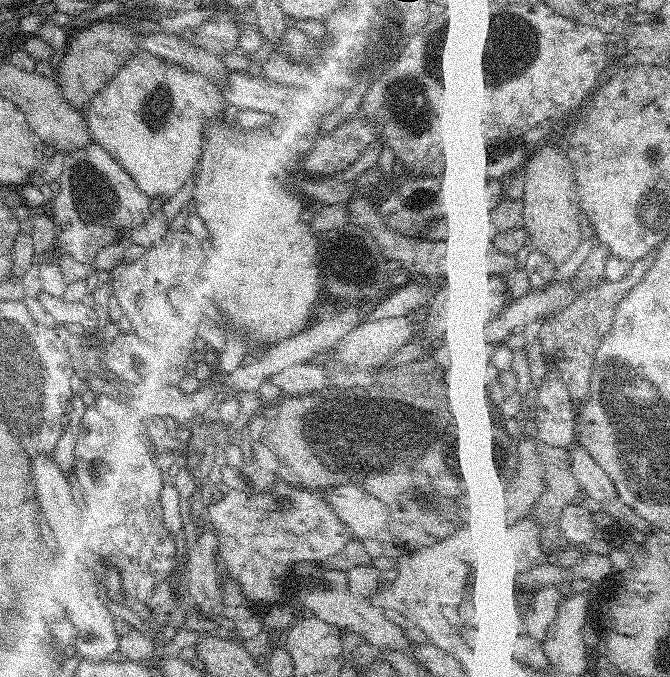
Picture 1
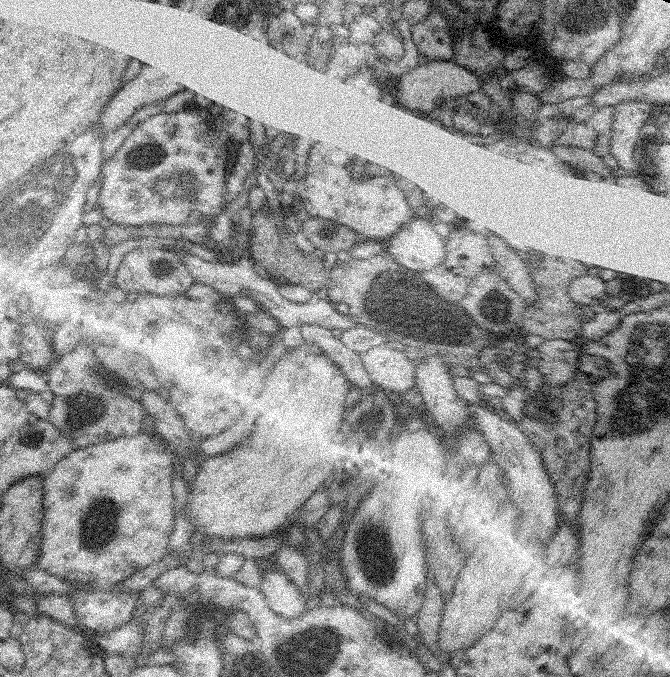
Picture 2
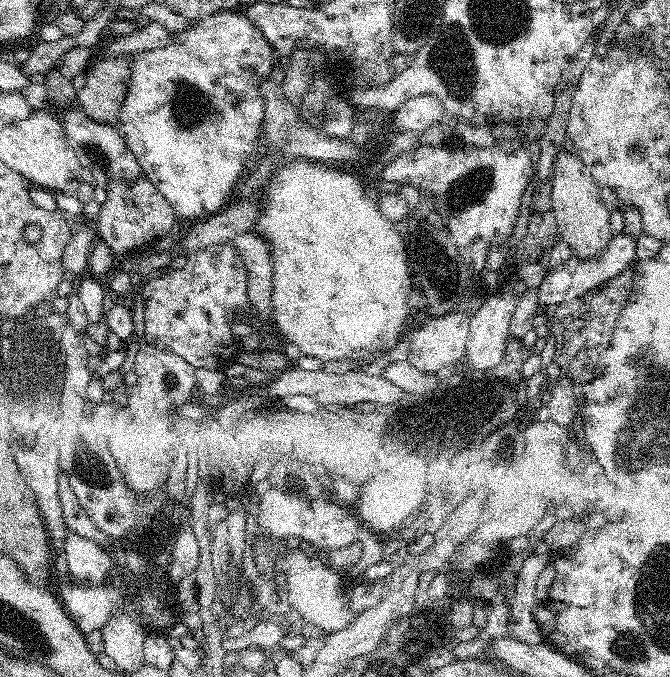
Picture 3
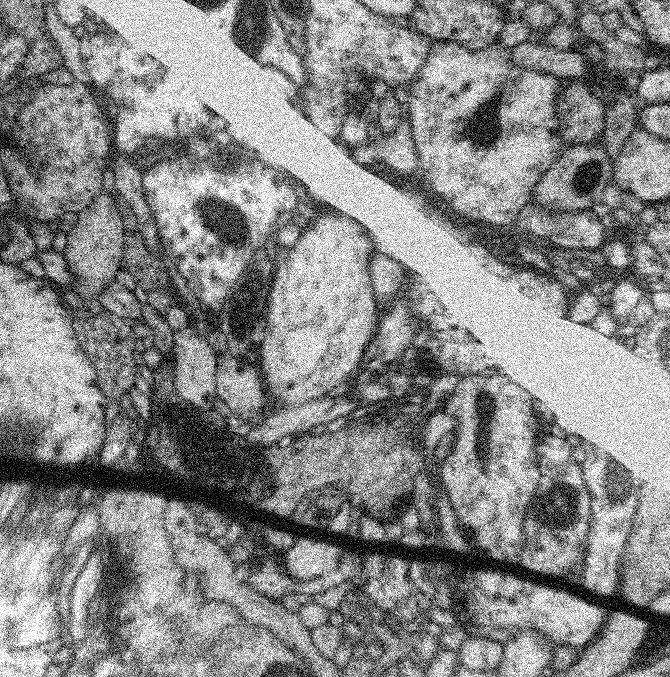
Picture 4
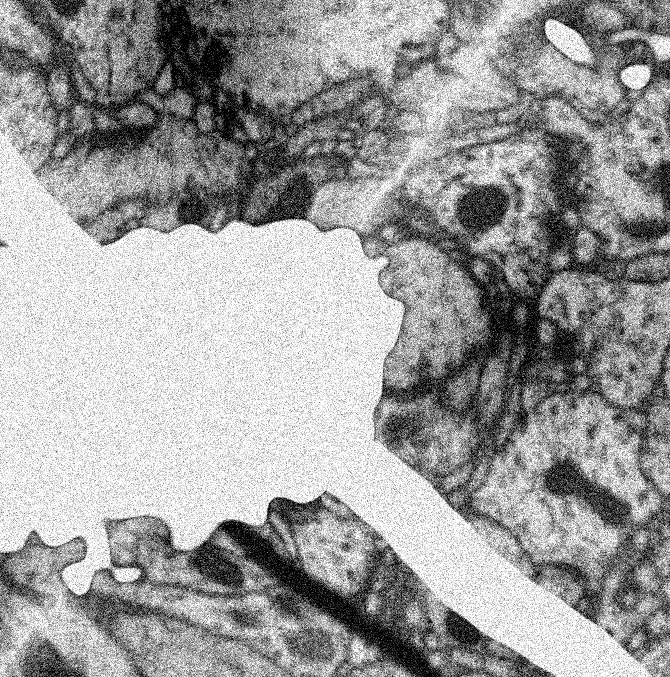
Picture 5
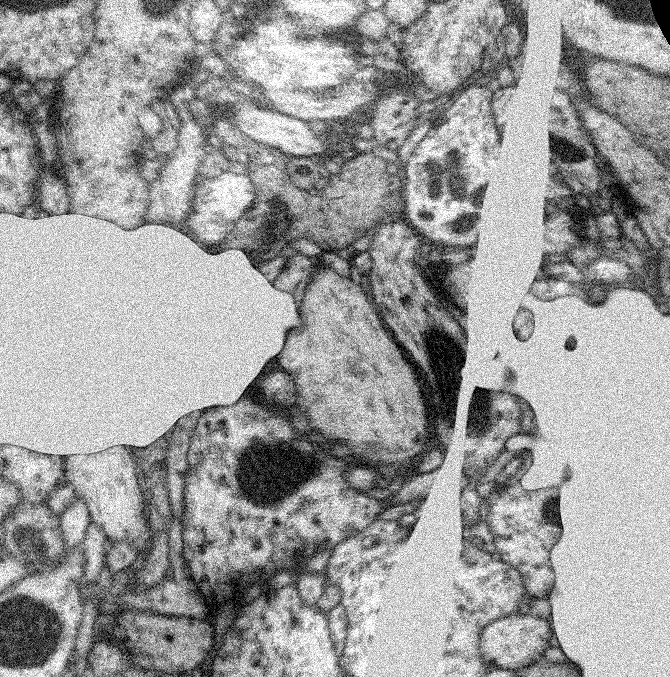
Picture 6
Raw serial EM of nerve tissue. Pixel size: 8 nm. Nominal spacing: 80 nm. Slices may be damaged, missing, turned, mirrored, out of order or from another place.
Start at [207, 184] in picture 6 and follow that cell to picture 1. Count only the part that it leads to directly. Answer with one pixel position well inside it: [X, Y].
[360, 511]

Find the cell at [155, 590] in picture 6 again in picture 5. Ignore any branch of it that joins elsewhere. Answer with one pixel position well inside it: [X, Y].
[636, 192]

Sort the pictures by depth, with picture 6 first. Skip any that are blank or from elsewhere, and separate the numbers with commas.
6, 5, 4, 3, 2, 1

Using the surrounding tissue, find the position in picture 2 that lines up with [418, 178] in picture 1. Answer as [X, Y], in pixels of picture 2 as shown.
[360, 586]

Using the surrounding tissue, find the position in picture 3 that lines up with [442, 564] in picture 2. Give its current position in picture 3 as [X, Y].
[530, 201]

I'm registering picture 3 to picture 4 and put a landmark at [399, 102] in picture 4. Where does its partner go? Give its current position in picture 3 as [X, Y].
[285, 81]

